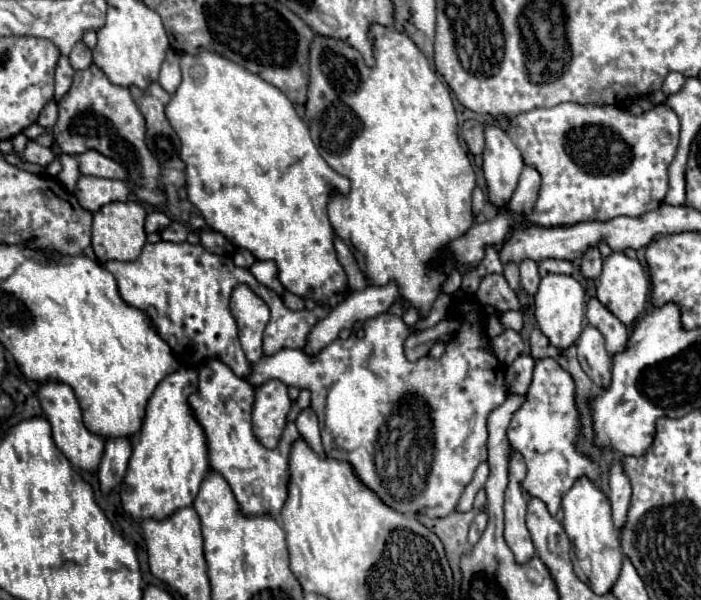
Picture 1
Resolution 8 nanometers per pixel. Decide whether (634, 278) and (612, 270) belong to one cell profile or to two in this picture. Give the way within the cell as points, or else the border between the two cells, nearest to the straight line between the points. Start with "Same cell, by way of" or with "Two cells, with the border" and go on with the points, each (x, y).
Same cell, by way of (620, 273), (612, 271)

